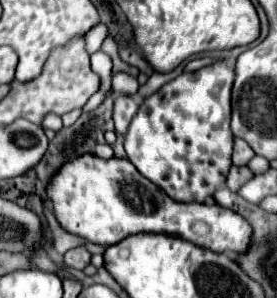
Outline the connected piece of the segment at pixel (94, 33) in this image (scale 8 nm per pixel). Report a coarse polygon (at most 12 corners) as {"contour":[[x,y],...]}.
{"contour":[[103,23],[85,35],[89,55],[101,49],[107,27]]}

